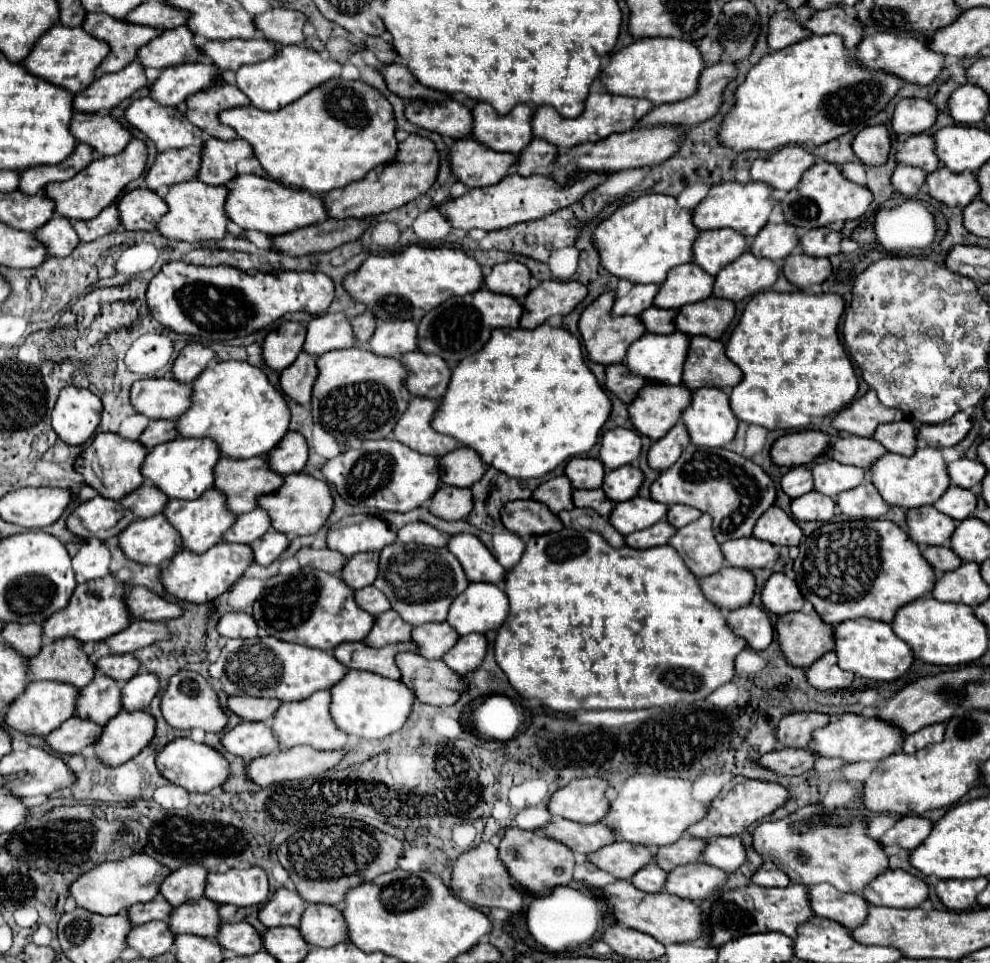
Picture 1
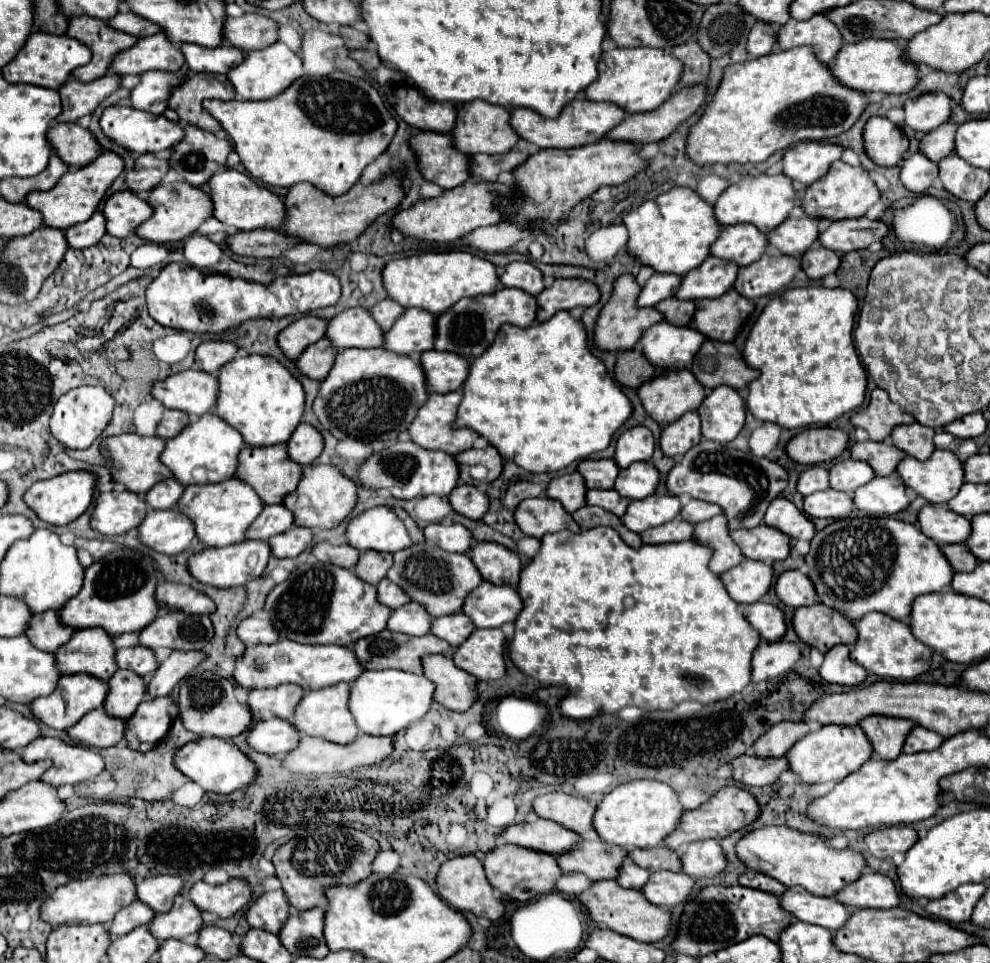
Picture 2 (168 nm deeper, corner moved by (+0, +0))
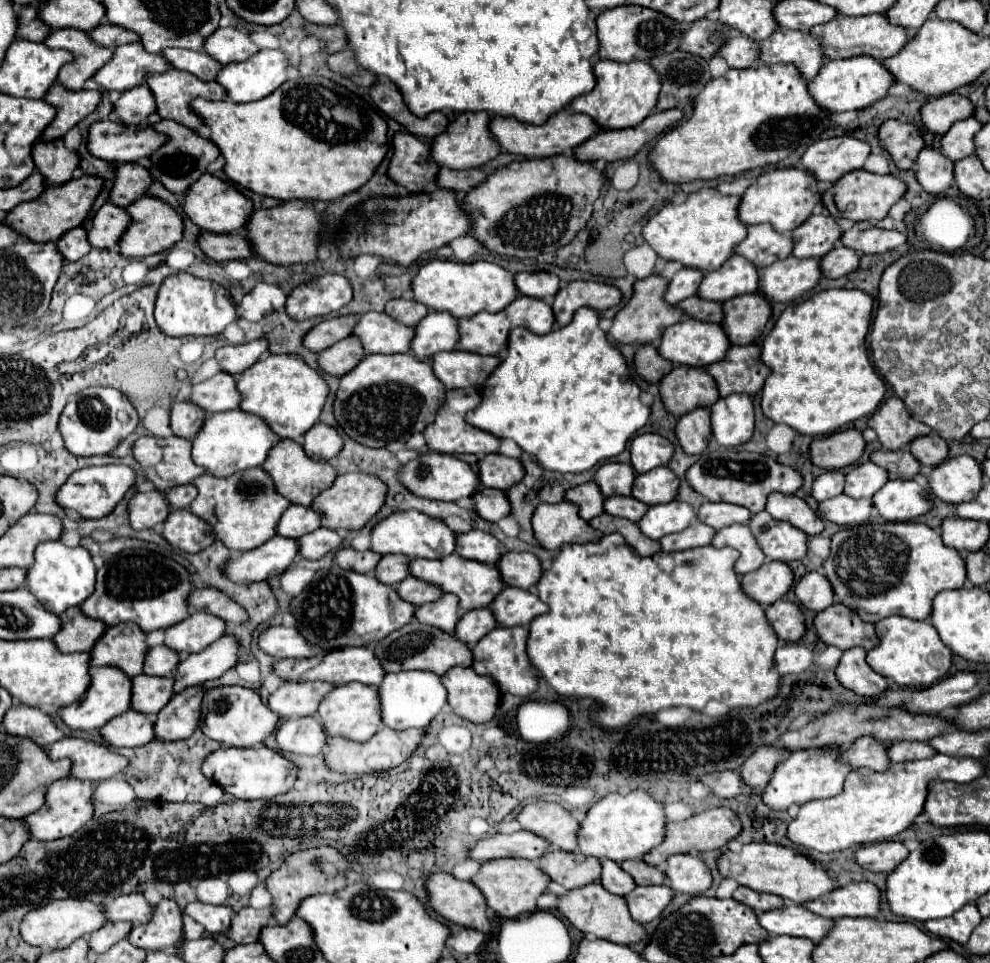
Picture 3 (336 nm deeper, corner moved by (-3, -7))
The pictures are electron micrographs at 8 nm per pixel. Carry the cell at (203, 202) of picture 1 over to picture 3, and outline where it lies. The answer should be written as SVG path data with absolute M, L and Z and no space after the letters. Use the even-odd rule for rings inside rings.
M143 196L141 200L137 200L137 204L131 204L127 208L127 212L131 214L131 226L127 228L127 232L123 234L123 238L119 242L123 256L143 258L149 254L165 252L183 238L183 216L161 198Z

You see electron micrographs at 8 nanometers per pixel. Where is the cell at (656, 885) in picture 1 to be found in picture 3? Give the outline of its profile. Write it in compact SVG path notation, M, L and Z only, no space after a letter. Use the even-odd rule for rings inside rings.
M601 860L601 884L611 892L611 894L617 894L617 896L627 896L637 884L635 880L625 872L621 870L621 866L613 860Z

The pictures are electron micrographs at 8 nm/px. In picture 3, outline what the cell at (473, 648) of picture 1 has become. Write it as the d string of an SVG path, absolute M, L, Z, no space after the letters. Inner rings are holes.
M495 628L487 636L483 636L473 648L473 670L483 676L491 676L501 692L509 692L515 696L531 696L537 690L537 672L531 668L527 652L525 652L527 628Z

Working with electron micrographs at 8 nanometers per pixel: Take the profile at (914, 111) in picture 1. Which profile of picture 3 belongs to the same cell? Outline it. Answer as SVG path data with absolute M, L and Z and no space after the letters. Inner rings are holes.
M945 94L921 106L923 126L933 134L945 134L957 120L973 114L971 102L961 94Z

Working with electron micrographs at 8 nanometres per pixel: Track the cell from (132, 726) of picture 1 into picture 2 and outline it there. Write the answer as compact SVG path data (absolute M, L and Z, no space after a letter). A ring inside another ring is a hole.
M156 697L144 701L128 719L126 741L134 751L150 751L170 729L178 713L178 703L172 697Z

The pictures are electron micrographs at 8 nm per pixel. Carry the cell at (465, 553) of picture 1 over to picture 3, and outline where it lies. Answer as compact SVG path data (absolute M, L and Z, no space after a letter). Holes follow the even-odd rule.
M505 552L495 566L505 586L531 590L541 578L541 562L529 552Z

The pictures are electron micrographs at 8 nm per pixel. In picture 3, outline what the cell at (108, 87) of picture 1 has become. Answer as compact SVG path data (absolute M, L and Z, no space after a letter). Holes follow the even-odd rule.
M55 84L53 90L49 90L49 96L45 100L57 110L57 116L49 128L43 132L43 140L57 140L63 138L77 122L81 122L85 116L89 116L101 102L101 90L67 90L61 84Z

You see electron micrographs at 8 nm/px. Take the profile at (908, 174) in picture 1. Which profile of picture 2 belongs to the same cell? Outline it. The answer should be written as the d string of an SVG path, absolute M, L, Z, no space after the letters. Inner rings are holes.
M912 153L908 159L902 161L902 173L900 179L906 185L906 189L922 195L932 181L938 177L938 163L924 157L924 153Z

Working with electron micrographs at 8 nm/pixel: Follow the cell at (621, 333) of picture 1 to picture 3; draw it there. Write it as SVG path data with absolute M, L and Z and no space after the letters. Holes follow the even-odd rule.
M659 276L635 280L631 300L615 314L613 326L609 330L609 336L615 342L619 342L619 344L655 344L667 326L677 324L677 322L687 318L683 312L677 312L677 308L673 308L671 304L665 304L661 300L661 296L665 292L665 282L667 280L663 280Z

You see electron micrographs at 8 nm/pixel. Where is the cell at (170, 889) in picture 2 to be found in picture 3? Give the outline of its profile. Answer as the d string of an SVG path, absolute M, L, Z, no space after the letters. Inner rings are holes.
M141 892L117 896L105 906L107 920L129 920L133 924L147 924L153 918L153 906Z

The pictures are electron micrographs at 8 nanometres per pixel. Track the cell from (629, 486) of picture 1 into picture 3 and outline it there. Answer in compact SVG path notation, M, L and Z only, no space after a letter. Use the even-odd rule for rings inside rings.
M659 466L635 478L631 496L647 506L663 504L675 498L677 488L679 488L677 476L667 466Z

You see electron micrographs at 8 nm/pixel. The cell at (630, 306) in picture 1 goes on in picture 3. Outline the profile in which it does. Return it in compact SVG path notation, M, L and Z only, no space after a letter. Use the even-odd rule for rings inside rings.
M681 268L667 284L667 292L663 296L665 302L677 304L677 302L693 296L701 278L703 278L703 272L693 272L693 268Z

